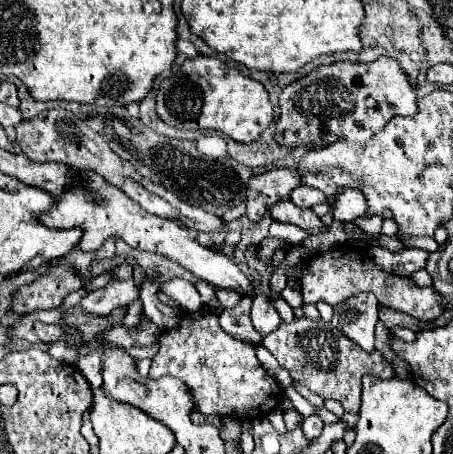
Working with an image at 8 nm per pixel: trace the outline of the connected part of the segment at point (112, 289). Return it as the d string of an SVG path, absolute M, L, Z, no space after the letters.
M133 279L129 281L111 281L107 287L103 289L95 289L91 293L87 293L79 307L85 313L93 313L93 315L107 315L111 313L115 307L121 305L131 305L135 299L139 297L139 289L135 285Z

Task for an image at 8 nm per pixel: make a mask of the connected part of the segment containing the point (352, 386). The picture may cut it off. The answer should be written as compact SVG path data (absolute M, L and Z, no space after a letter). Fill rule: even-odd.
M295 319L291 325L281 323L277 331L269 333L263 343L275 359L291 373L295 381L309 387L323 399L335 399L343 405L345 413L359 413L361 407L361 377L371 373L381 379L391 379L393 367L381 357L379 351L365 353L357 343L341 335L331 323Z

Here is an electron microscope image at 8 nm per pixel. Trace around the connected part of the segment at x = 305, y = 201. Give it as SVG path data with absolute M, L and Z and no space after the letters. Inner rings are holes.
M299 185L297 189L293 189L293 193L291 193L289 199L291 199L295 205L303 207L303 209L309 209L309 207L315 205L315 203L325 203L325 195L323 195L321 191L309 189L309 187L305 187L305 185Z

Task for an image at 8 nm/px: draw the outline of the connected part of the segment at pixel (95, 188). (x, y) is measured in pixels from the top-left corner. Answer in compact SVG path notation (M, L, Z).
M71 169L69 171L75 179L71 187L65 187L61 195L55 195L53 209L39 213L37 219L47 225L49 229L73 229L79 227L83 231L81 241L73 247L79 251L97 251L109 237L119 237L127 245L143 251L153 251L163 257L169 257L177 261L181 267L185 267L195 277L217 285L221 289L237 291L239 295L253 297L253 283L247 279L247 275L225 255L215 253L201 245L195 237L191 237L189 229L175 221L167 221L161 217L155 217L147 213L141 205L137 205L133 199L129 199L119 187L113 187L103 177L97 177L97 173L89 173L89 169Z

